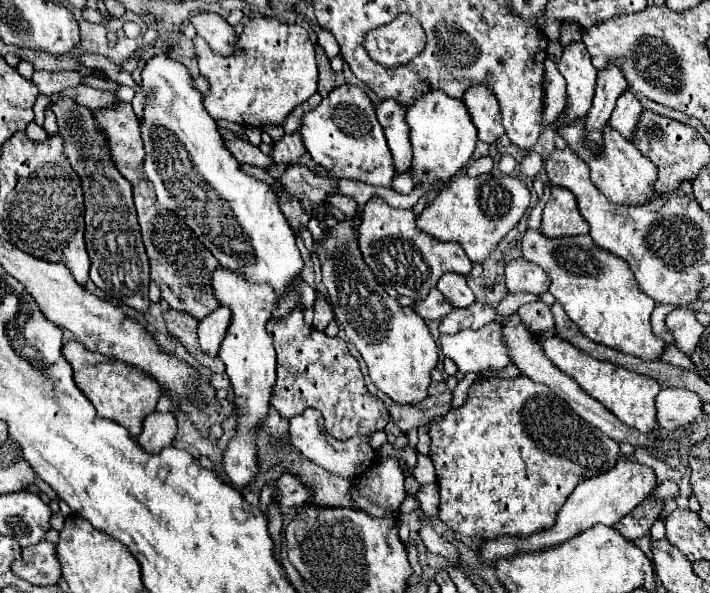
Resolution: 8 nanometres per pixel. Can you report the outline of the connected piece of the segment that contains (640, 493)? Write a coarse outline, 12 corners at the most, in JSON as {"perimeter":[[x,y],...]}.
{"perimeter":[[620,458],[576,486],[550,530],[482,542],[492,564],[614,526],[658,486],[650,466]]}

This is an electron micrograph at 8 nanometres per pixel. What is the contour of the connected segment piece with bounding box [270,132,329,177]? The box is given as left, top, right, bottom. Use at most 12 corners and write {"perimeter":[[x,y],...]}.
{"perimeter":[[300,132],[284,134],[272,142],[270,152],[280,164],[306,164],[319,176],[328,172],[316,166],[302,144]]}

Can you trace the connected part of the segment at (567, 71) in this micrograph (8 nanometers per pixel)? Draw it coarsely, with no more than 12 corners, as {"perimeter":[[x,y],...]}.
{"perimeter":[[582,42],[564,48],[564,124],[588,114],[598,70]]}

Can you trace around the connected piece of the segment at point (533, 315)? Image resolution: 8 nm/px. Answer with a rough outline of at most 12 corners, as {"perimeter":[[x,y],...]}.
{"perimeter":[[540,300],[518,314],[536,334],[554,328],[550,308]]}

